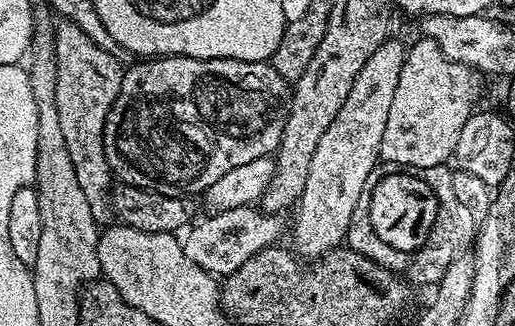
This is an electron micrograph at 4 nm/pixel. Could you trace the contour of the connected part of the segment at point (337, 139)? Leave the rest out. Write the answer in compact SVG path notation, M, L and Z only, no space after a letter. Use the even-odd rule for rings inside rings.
M395 37L382 43L377 53L373 53L365 63L365 69L357 75L357 81L353 83L353 89L349 89L349 97L345 105L341 105L333 125L329 125L321 136L317 153L313 153L313 161L309 163L309 177L305 179L305 189L297 204L299 213L295 217L294 250L304 260L318 261L344 246L353 211L368 190L367 178L375 163L380 162L381 137L385 137L389 105L393 105L393 93L401 78L401 65L405 65L406 56L407 47L399 44Z

